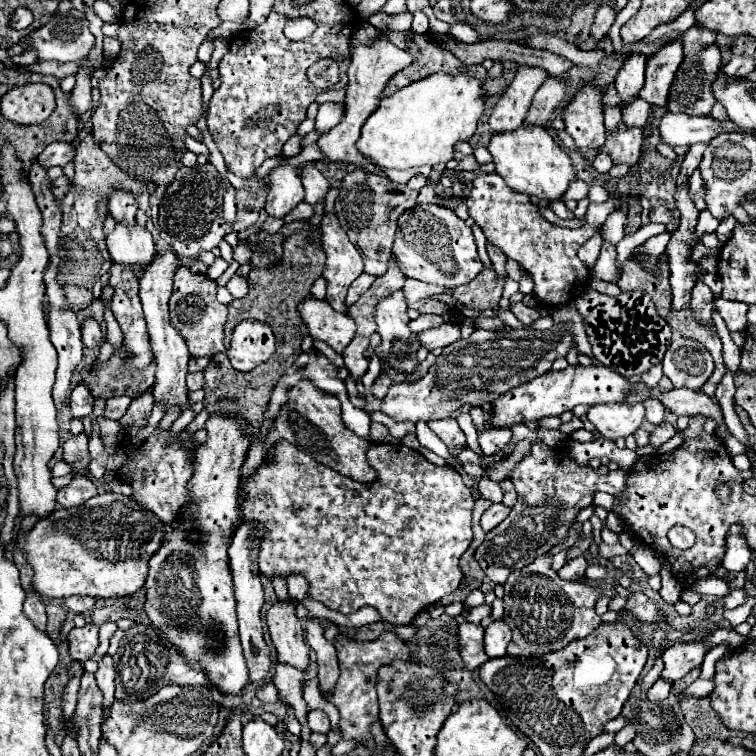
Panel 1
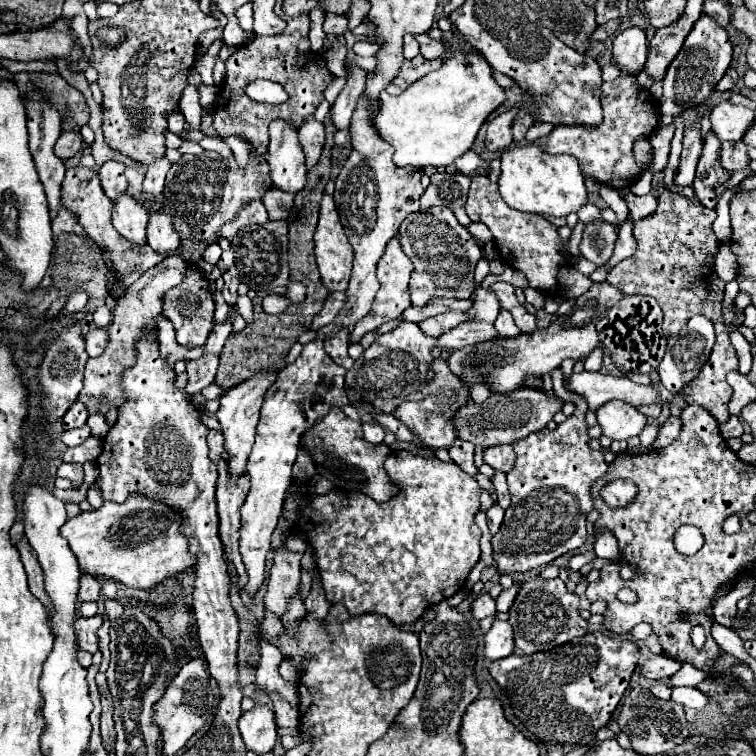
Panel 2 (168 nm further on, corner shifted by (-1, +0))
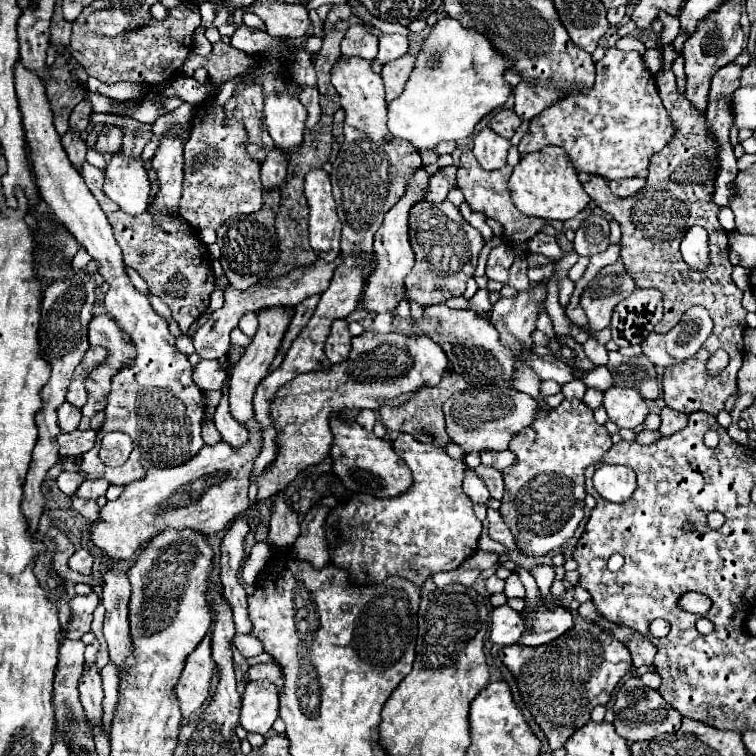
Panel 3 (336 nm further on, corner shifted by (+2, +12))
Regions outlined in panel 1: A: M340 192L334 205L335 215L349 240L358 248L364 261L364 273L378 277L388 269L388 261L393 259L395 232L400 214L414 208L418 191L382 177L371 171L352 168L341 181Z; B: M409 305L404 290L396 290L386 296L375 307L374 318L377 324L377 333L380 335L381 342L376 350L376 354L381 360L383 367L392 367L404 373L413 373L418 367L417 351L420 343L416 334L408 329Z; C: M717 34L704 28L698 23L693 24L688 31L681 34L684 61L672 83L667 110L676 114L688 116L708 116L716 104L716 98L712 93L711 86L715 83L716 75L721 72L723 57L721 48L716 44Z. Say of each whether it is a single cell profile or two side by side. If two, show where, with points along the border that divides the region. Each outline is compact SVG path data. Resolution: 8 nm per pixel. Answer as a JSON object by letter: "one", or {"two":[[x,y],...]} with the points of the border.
{"A":"one","B":"one","C":{"two":[[715,43],[699,52],[685,53]]}}

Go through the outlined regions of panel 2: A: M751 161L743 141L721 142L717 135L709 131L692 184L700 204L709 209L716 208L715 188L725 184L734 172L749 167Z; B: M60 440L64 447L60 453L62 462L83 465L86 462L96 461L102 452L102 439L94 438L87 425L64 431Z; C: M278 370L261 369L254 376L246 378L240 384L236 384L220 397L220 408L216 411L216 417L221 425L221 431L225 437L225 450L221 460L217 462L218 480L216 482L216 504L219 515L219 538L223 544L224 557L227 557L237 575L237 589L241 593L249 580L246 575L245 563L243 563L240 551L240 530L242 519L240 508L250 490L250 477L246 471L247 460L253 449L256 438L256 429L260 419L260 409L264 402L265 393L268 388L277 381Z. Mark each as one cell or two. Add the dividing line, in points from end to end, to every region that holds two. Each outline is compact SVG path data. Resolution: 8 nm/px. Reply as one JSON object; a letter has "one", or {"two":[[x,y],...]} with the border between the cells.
{"A":{"two":[[722,142],[718,152],[720,164],[730,175]]},"B":{"two":[[91,436],[76,446],[64,447]]},"C":{"two":[[226,451],[225,464],[229,475],[231,477],[238,477],[246,471]]}}

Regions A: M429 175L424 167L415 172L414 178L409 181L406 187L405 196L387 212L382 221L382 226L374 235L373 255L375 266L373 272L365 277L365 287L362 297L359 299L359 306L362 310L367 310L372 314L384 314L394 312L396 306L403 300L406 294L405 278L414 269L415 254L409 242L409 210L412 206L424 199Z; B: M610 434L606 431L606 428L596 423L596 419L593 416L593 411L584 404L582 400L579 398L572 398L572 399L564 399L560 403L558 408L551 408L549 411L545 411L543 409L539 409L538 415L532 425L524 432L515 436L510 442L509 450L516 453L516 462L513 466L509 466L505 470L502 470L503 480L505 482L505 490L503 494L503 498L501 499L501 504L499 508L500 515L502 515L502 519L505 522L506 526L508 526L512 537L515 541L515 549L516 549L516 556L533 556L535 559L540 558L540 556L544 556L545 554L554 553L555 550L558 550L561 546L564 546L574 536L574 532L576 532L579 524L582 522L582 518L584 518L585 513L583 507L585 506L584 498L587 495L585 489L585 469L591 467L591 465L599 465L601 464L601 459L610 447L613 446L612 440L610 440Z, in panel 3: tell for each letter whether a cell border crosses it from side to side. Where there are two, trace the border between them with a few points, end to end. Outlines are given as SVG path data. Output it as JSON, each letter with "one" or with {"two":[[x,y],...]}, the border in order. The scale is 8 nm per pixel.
{"A":"one","B":"one"}

